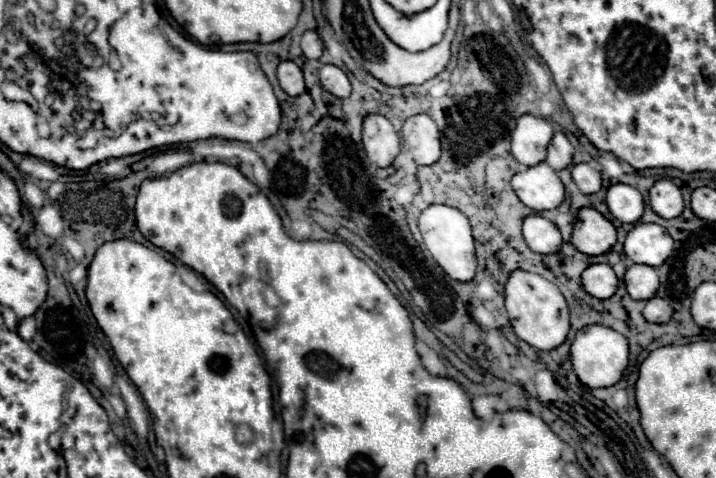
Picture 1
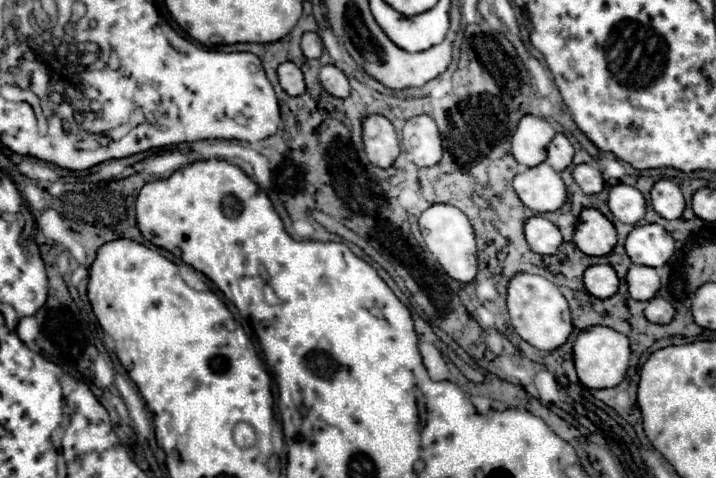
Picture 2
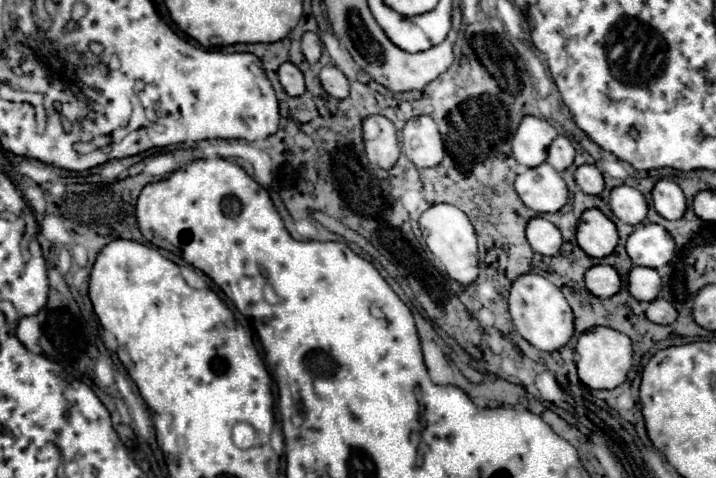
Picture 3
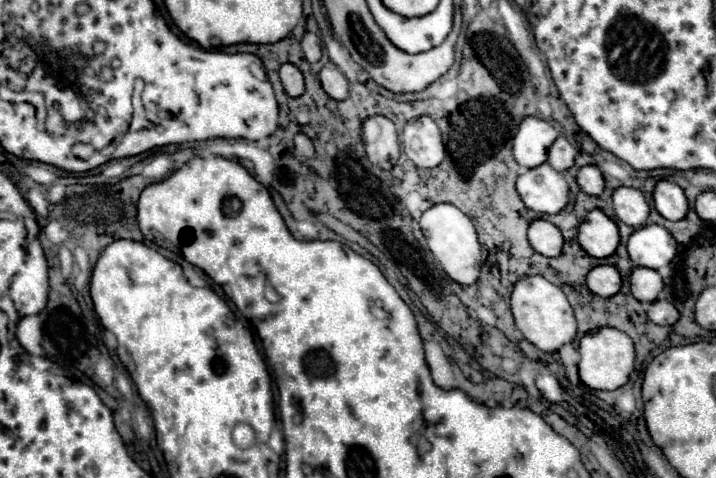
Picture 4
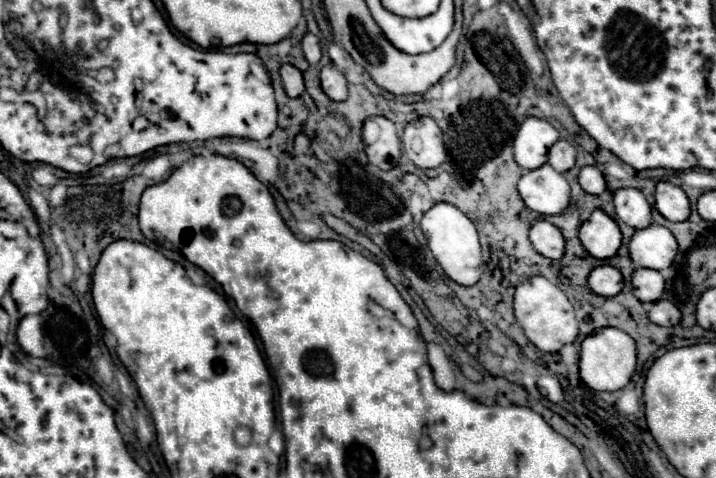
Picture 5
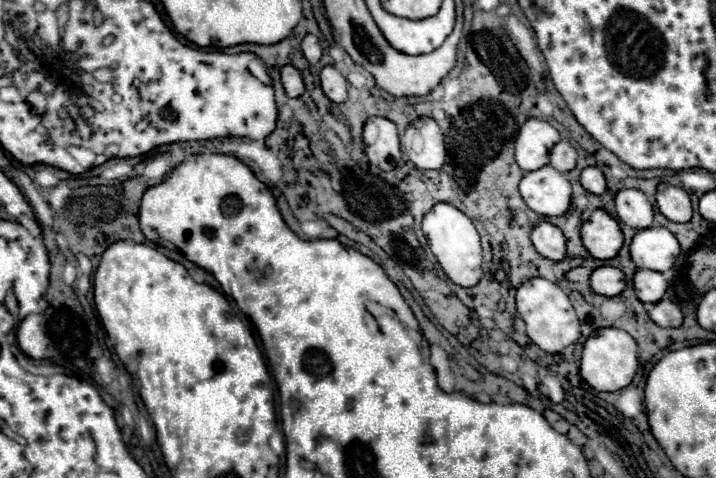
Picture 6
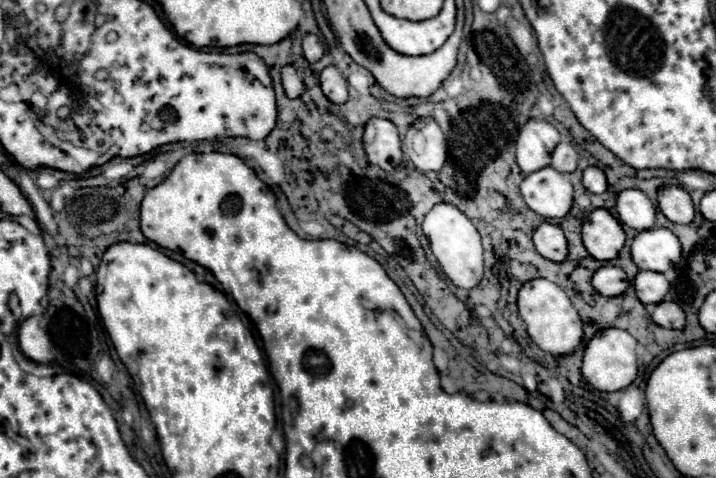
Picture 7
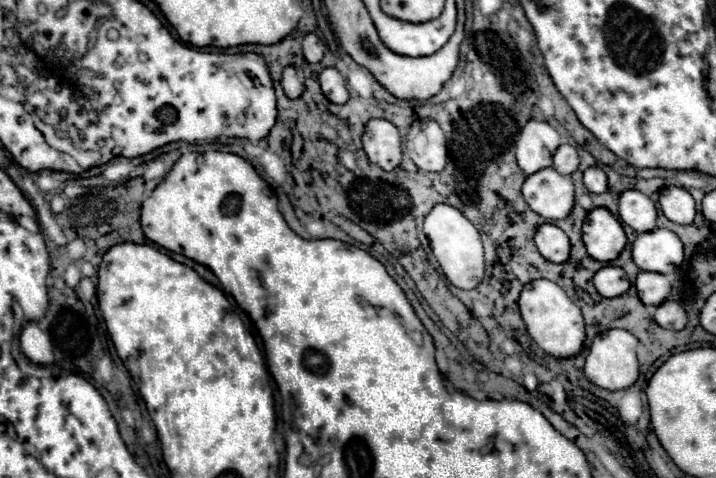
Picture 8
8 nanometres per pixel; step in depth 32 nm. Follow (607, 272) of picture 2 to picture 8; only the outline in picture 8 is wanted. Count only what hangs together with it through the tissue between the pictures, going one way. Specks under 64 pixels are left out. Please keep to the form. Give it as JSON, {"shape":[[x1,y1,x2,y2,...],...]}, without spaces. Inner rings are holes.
{"shape":[[606,266,596,272,594,286,604,298,616,298,616,296,622,296,630,288,630,280,622,268]]}

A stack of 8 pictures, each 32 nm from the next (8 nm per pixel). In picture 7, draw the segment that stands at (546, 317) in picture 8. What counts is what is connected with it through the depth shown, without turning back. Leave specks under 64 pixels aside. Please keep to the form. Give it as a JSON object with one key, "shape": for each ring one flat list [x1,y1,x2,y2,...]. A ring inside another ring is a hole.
{"shape":[[536,278,536,280,526,282,518,294,518,310,520,310,522,320,526,322,528,336,544,352,548,352,552,356,562,356,562,354,574,352,580,346,580,342,584,338,580,314,572,306,566,292,560,286,556,286,554,282,544,280,544,278]]}

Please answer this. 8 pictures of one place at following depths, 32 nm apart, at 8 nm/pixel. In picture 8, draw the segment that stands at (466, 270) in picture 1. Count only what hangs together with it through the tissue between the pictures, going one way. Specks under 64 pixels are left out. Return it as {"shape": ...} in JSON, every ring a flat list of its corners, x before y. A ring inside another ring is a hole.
{"shape":[[436,204,424,220,424,234,428,236,432,252,452,286,462,288,462,290,474,290,482,282,484,278,482,240,474,224,460,210,448,204]]}

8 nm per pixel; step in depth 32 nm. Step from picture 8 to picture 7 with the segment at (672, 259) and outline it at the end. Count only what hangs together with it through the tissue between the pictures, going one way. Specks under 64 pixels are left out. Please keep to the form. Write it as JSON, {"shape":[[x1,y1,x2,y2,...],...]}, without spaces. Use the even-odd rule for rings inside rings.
{"shape":[[668,228,644,230,632,242,632,260,640,270,668,272,682,260,682,244]]}

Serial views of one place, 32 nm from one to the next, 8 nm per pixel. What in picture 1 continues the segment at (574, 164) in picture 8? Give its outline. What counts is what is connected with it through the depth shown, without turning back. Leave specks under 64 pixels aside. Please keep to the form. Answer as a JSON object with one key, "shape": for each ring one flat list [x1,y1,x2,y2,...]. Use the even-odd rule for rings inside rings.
{"shape":[[556,132,552,142,548,144,548,158,546,158,546,162,554,170,562,170,562,168,572,164,572,154,574,154,574,148,568,142,568,138,562,132]]}

